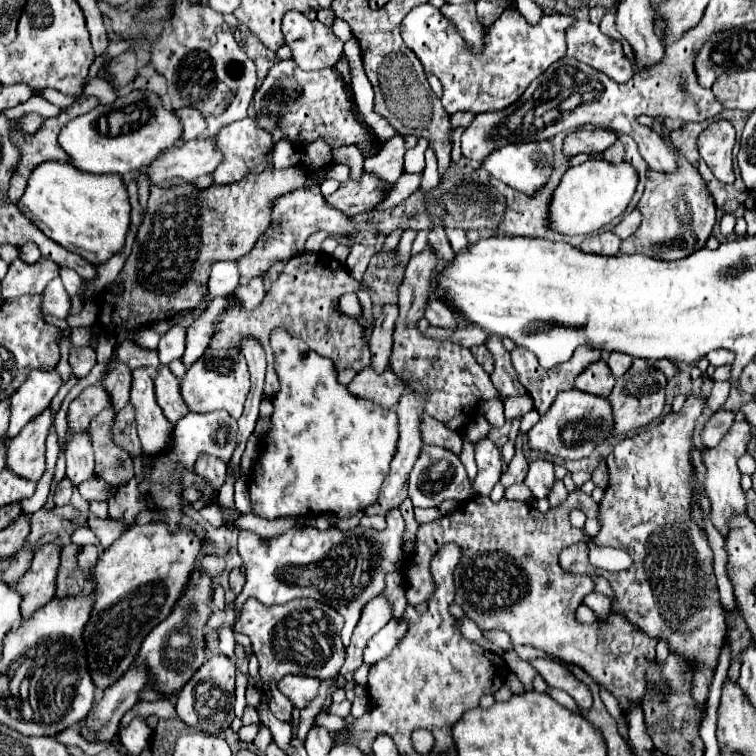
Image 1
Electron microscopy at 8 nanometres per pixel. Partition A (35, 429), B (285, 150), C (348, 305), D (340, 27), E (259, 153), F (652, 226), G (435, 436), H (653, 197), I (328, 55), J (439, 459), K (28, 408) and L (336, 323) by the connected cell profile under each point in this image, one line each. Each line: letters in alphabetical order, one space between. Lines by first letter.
A
B
C
D
E
F H
G
I
J
K
L

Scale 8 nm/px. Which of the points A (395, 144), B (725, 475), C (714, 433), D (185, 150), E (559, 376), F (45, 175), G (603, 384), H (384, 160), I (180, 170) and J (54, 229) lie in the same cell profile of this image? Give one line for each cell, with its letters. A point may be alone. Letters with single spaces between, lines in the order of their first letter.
A H
B
C
D I
E
F J
G

